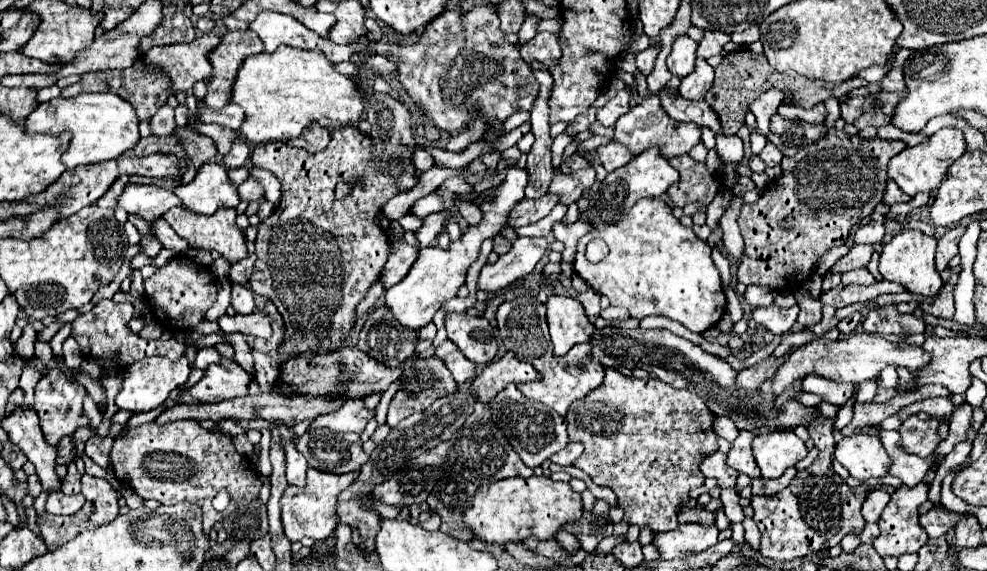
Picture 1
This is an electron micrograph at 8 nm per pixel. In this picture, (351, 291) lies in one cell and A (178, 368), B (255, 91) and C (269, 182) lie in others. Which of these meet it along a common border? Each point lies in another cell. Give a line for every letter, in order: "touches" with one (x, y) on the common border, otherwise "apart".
A: apart
B: touches (271, 141)
C: touches (275, 177)

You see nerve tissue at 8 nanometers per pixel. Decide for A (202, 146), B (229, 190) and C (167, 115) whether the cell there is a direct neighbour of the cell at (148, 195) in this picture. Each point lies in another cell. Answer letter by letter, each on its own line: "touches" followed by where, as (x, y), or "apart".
A: apart
B: touches (178, 197)
C: apart

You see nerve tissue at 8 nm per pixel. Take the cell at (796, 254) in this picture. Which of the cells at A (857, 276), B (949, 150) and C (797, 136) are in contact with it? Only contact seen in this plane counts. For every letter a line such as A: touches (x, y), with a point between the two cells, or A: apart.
A: apart
B: touches (890, 160)
C: touches (806, 145)

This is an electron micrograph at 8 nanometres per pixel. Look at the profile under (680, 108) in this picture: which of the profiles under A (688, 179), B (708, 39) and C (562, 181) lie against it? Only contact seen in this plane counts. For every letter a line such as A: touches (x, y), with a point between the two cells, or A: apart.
A: apart
B: apart
C: apart

